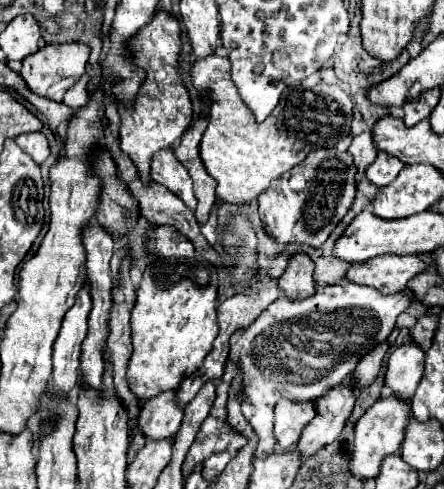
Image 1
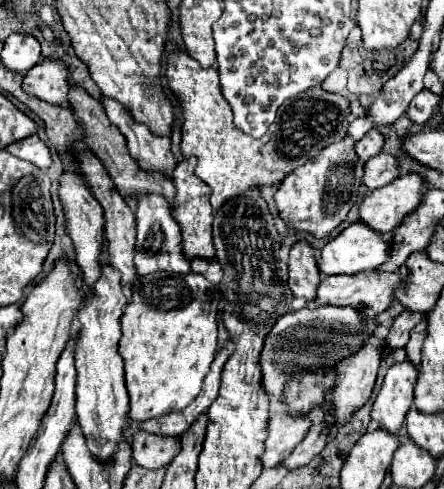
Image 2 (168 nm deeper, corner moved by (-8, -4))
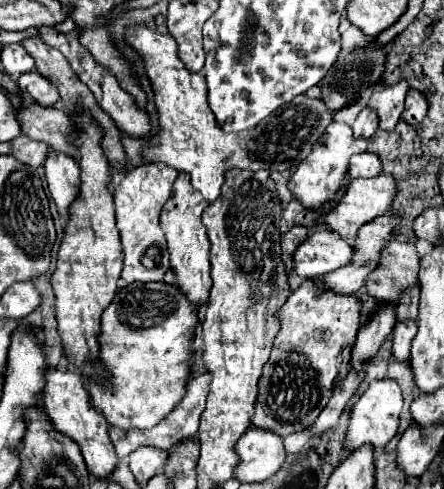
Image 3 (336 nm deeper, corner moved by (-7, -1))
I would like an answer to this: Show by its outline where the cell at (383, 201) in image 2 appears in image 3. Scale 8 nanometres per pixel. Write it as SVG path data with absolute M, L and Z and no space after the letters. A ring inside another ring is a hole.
M377 175L373 179L353 179L347 193L341 197L337 207L325 215L323 223L351 243L355 241L355 235L363 223L369 223L371 219L377 219L379 215L385 215L391 209L395 195L397 195L397 183L395 179L391 179L391 175Z

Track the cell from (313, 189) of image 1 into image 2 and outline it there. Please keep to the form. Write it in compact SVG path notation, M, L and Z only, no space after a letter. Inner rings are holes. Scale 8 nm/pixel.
M374 128L368 130L364 138L356 142L356 152L354 152L354 140L350 136L326 146L314 160L296 168L280 182L280 188L274 196L280 216L286 220L290 228L310 232L316 238L328 236L346 218L348 210L358 200L358 188L364 176L364 162L376 156L382 150L382 146L384 146L384 136Z

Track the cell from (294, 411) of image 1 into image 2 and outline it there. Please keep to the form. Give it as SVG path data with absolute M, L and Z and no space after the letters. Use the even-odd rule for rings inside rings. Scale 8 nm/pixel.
M274 412L268 420L268 438L264 440L264 454L260 456L264 468L280 466L288 454L298 446L298 442L308 432L310 418L308 416L296 416Z

